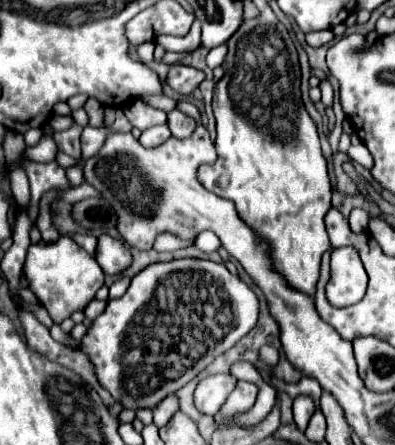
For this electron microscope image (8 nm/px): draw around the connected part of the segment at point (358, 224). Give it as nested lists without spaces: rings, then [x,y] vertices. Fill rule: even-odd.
[[[354,208],[350,213],[348,220],[351,230],[356,234],[360,234],[361,232],[368,230],[369,214],[363,209]]]

